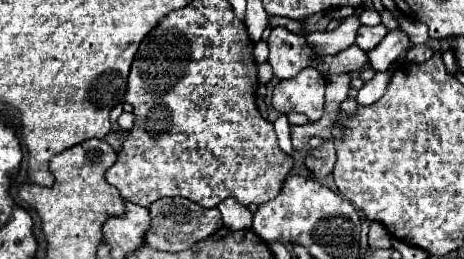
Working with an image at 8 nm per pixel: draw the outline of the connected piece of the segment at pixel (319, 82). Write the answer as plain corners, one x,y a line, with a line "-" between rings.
305,67
299,75
275,85
271,105
279,113
303,113
309,121
317,121
323,115
325,87
325,75
315,67

